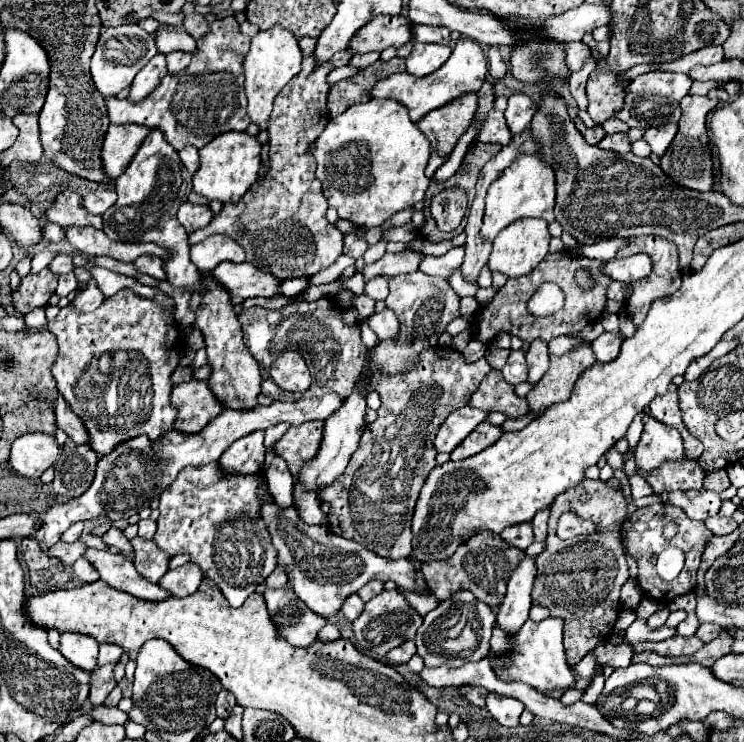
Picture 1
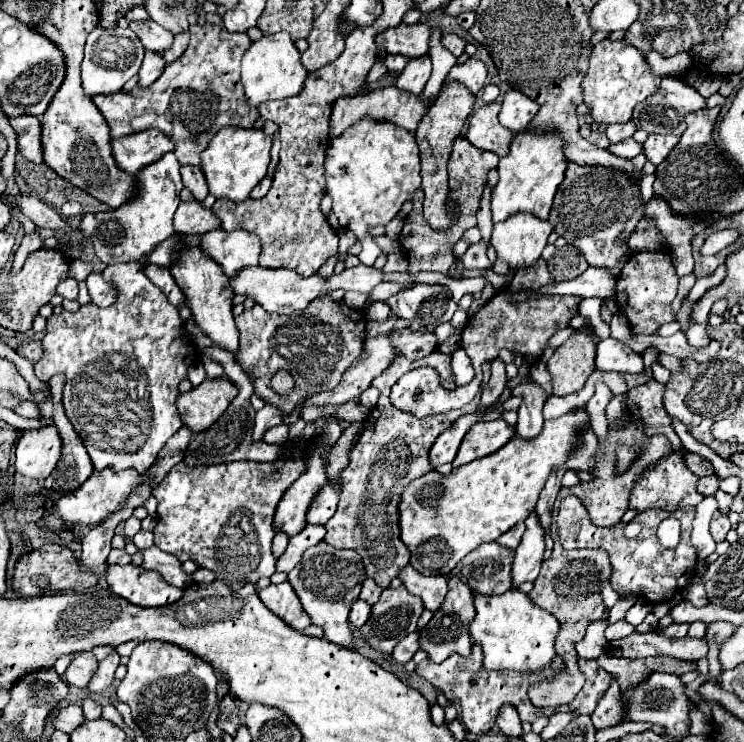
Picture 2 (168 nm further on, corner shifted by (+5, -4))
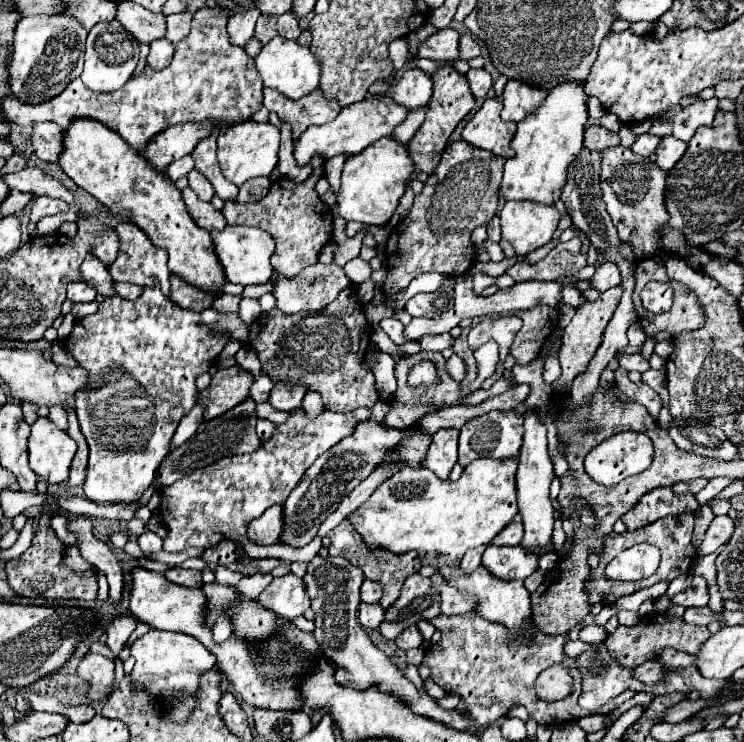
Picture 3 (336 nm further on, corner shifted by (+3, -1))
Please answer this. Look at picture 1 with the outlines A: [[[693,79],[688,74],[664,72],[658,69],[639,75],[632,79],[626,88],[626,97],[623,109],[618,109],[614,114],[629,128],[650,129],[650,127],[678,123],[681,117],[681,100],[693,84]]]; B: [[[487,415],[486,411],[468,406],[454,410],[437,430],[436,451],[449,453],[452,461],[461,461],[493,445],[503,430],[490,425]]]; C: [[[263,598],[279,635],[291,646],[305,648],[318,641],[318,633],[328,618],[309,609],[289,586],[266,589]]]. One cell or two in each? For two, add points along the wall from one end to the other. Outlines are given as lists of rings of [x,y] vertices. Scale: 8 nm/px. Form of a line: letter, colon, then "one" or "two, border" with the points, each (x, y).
A: one
B: two, border (485, 420), (467, 436), (450, 454)
C: one

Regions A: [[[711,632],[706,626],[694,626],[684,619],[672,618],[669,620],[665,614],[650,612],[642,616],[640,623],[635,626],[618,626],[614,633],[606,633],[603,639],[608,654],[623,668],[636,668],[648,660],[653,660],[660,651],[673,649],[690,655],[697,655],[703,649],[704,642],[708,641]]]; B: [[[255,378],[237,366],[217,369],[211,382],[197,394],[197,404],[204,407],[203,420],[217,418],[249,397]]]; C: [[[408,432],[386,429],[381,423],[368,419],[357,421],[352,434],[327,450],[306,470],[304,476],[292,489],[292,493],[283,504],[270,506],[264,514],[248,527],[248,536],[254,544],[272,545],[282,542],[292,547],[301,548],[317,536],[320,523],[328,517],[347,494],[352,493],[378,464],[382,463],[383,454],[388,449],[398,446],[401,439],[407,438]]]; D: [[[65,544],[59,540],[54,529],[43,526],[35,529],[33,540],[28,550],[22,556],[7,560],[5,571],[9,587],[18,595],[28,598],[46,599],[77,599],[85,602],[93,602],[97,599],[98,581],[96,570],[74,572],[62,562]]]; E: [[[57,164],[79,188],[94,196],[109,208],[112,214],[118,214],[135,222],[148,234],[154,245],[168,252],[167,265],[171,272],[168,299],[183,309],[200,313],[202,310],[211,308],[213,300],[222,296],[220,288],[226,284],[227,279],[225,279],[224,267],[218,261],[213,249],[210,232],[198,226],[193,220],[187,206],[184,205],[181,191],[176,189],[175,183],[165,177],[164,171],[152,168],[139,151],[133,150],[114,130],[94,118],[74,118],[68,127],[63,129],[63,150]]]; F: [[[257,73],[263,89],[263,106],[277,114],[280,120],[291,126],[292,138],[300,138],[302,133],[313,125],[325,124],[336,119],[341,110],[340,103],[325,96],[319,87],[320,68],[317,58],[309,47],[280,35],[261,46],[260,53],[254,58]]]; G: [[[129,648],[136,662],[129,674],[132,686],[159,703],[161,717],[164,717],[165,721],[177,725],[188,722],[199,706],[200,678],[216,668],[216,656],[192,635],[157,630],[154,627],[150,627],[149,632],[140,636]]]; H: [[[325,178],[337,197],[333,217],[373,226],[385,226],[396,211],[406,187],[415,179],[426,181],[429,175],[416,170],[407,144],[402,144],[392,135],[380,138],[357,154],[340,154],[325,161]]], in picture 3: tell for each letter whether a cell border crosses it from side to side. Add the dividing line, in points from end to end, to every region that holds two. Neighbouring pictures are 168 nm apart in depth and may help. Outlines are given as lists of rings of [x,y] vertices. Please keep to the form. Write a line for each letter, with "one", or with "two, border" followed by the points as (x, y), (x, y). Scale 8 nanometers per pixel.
A: one
B: one
C: two, border (283, 504), (283, 522), (281, 540)
D: one
E: two, border (171, 274), (174, 273), (190, 285), (219, 296)
F: two, border (318, 87), (297, 99), (291, 99), (275, 89), (264, 88)
G: one
H: two, border (347, 155), (341, 170), (337, 197)

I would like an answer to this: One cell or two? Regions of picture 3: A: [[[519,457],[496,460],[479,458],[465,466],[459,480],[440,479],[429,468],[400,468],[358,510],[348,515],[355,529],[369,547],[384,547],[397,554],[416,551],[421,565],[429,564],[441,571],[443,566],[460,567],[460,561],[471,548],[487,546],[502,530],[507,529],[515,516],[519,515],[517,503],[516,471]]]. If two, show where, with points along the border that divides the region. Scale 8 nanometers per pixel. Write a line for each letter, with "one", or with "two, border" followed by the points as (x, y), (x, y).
A: one

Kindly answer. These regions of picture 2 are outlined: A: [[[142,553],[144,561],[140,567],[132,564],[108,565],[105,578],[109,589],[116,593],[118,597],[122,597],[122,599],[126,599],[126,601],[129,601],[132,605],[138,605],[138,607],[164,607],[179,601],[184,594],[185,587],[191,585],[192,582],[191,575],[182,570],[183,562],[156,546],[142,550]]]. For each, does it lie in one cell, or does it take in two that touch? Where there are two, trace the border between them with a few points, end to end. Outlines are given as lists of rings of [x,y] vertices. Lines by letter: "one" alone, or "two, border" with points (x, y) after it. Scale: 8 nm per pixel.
A: two, border (141, 566), (155, 571), (167, 583), (174, 584), (183, 590)

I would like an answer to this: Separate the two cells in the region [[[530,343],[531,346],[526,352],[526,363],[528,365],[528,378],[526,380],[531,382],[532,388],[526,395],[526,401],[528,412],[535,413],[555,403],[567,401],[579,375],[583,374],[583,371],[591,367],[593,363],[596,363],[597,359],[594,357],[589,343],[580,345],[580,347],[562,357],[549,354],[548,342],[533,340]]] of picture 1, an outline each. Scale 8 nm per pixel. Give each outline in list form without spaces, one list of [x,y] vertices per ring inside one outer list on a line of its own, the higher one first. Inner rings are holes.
[[[533,340],[530,343],[531,346],[526,352],[526,363],[528,365],[528,378],[526,380],[531,382],[531,386],[534,386],[547,372],[550,354],[547,347],[548,342]]]
[[[589,343],[562,357],[551,354],[547,372],[526,395],[528,412],[539,412],[555,403],[567,401],[579,375],[596,361]]]

